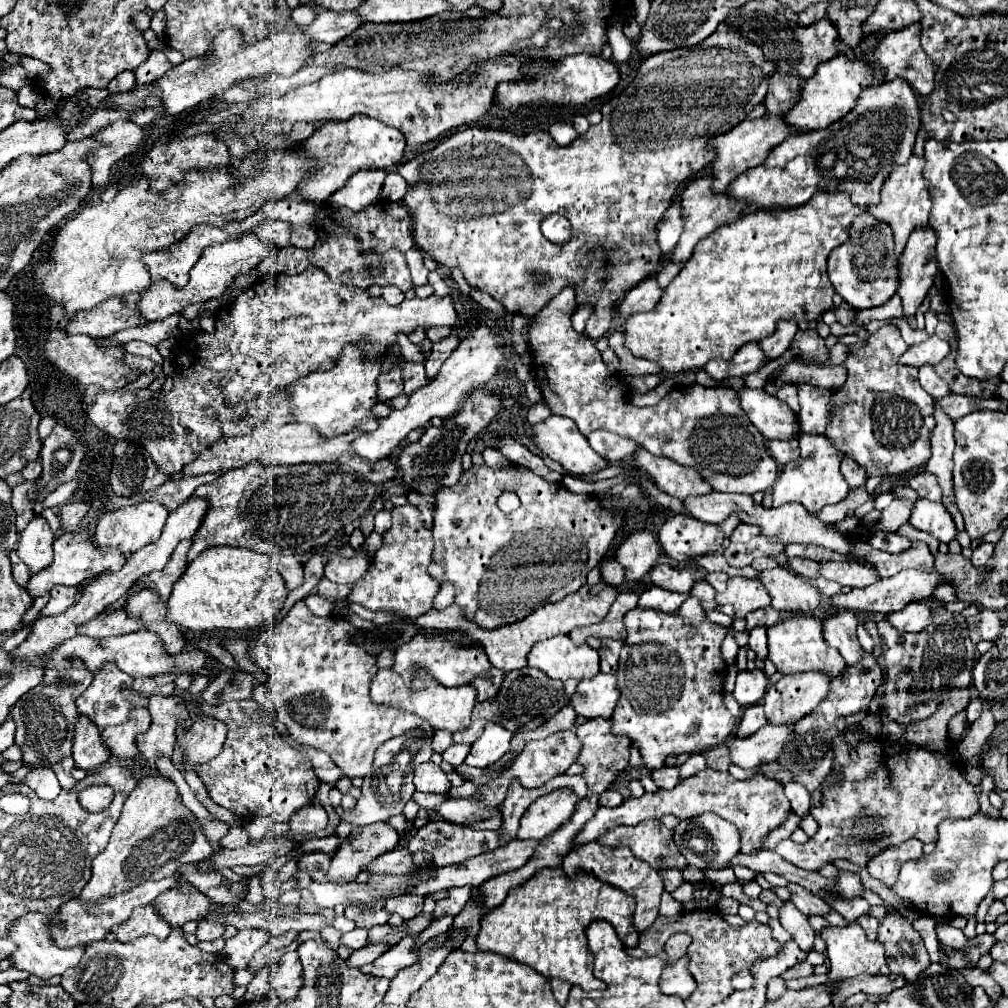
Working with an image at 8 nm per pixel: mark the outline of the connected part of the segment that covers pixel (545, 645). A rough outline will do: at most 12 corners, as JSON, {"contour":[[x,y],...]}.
{"contour":[[556,635],[530,649],[528,667],[582,681],[600,671],[590,645]]}

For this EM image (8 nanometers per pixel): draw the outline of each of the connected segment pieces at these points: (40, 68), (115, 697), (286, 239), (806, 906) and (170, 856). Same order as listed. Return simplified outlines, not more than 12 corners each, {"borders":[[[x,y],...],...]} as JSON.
{"borders":[[[22,59],[30,77],[44,75],[50,67],[38,59]],[[104,665],[76,707],[98,729],[130,719],[148,697],[132,677]],[[266,219],[254,233],[284,249],[290,245],[290,225]],[[788,883],[790,901],[804,915],[824,915],[830,911],[812,891],[798,883]],[[178,787],[126,799],[78,899],[96,907],[214,851]]]}

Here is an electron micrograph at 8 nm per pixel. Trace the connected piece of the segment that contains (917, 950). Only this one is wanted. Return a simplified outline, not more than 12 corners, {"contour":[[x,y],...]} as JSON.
{"contour":[[896,913],[880,921],[890,971],[906,981],[930,963],[920,933]]}

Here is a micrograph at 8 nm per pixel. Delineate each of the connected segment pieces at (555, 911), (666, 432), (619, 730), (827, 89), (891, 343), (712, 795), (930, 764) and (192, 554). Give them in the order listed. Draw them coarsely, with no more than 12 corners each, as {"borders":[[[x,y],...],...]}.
{"borders":[[[540,869],[482,917],[478,951],[604,991],[586,927],[638,945],[634,897]],[[574,285],[530,327],[534,377],[582,435],[634,439],[714,491],[754,495],[776,461],[734,389],[632,405],[572,327]],[[624,617],[612,733],[656,771],[736,731],[726,627]],[[840,53],[802,79],[784,121],[800,133],[826,129],[854,107],[874,65]],[[898,327],[848,345],[826,437],[868,477],[930,459]],[[704,769],[674,789],[600,807],[578,845],[614,825],[720,815],[756,853],[790,801],[756,773]],[[970,691],[906,725],[874,739],[810,809],[818,833],[776,853],[816,871],[906,839],[936,841],[944,819],[980,805],[946,745]],[[344,463],[228,469],[188,561],[306,555],[376,499]]]}

